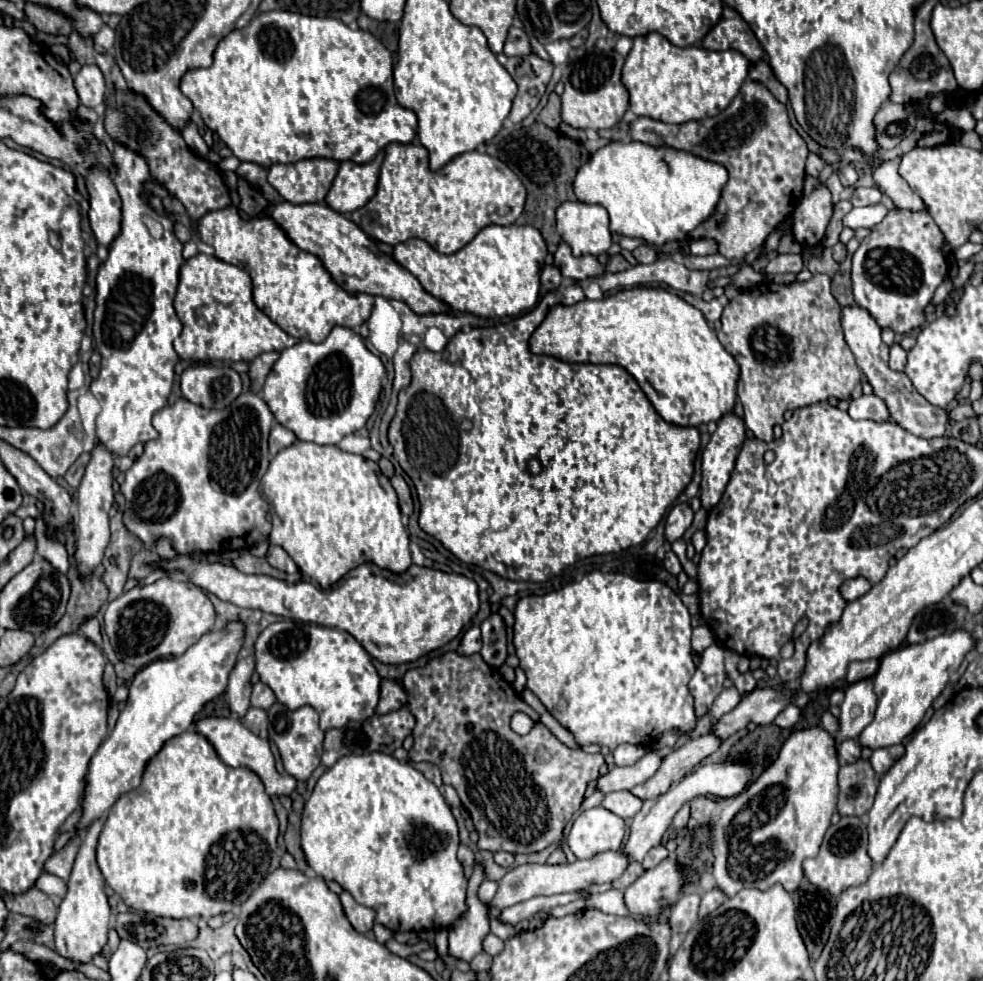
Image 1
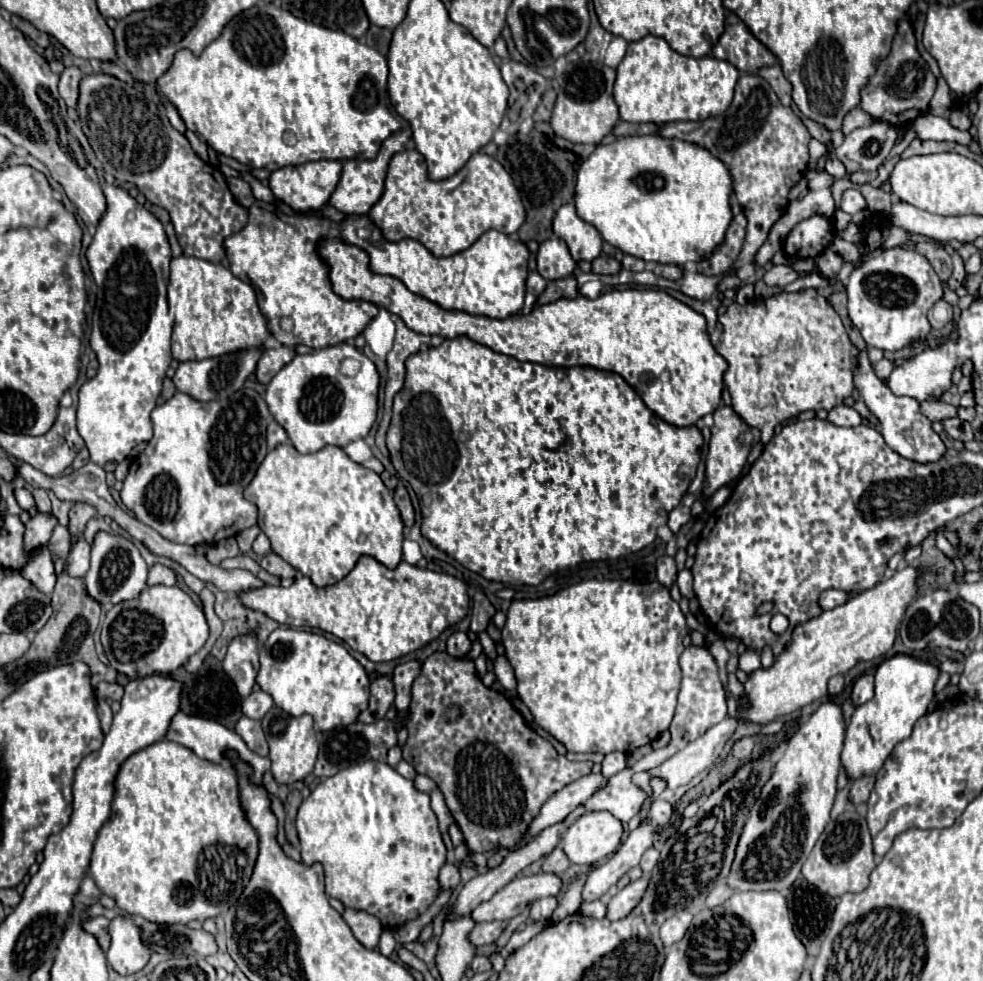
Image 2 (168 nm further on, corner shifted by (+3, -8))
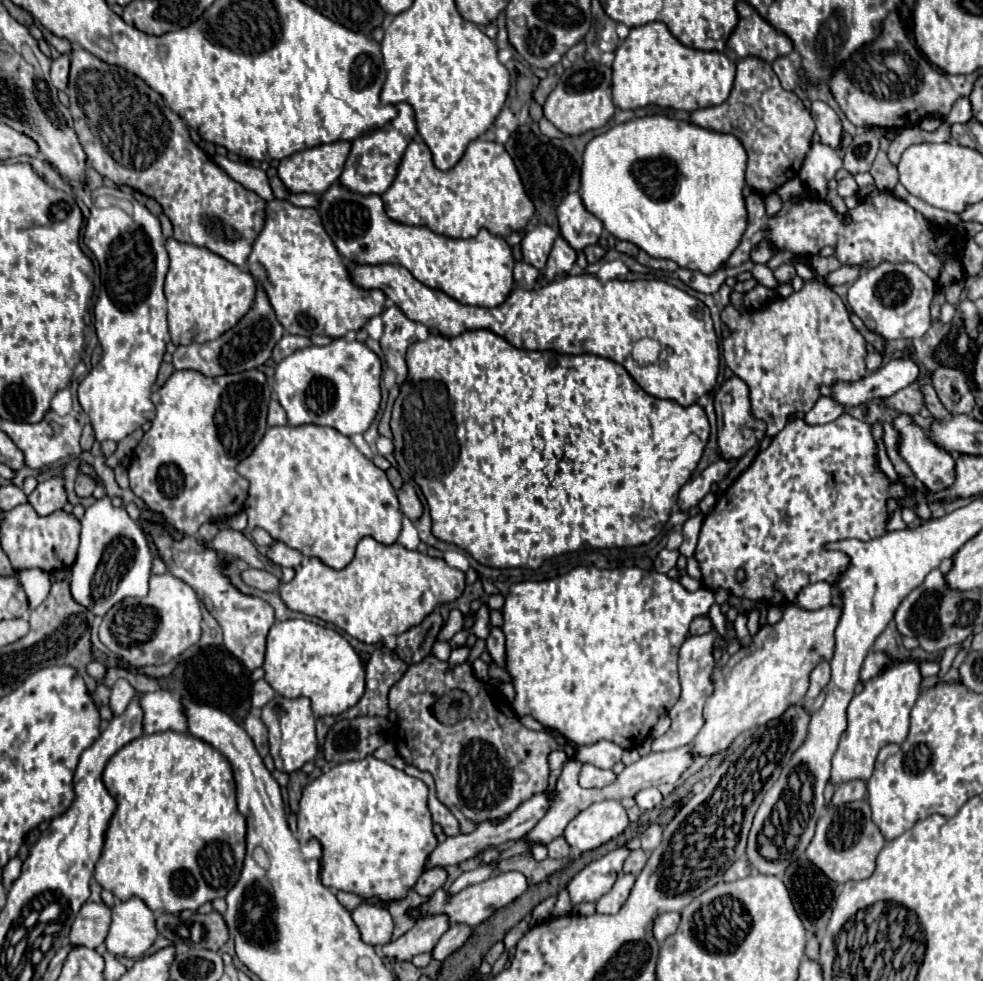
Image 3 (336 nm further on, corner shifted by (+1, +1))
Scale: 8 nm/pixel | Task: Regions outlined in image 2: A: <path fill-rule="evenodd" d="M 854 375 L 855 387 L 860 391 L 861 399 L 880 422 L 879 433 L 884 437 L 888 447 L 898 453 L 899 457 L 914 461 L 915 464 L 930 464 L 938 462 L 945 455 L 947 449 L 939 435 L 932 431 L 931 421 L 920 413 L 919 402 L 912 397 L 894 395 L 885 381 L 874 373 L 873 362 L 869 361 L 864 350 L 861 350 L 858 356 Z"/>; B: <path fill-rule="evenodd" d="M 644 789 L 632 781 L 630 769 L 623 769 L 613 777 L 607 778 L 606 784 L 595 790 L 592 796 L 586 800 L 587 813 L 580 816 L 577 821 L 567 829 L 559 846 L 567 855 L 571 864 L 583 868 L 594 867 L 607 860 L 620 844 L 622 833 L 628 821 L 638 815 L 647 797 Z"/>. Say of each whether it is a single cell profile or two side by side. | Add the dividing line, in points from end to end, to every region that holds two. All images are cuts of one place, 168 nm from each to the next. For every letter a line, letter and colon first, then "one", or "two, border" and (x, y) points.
A: one
B: two, border (587, 812), (607, 810), (625, 825)

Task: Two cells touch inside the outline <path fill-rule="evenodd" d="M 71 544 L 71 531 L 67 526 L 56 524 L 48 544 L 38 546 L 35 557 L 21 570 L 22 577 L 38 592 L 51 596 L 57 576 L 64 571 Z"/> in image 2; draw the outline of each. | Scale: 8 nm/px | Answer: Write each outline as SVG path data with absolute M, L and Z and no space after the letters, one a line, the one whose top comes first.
M56 524L52 532L52 538L48 541L48 549L55 566L55 575L61 575L64 571L65 561L71 548L71 531L67 526Z
M42 545L38 546L34 552L35 557L24 566L21 575L30 581L31 585L38 589L38 592L51 596L57 576L50 550L47 545Z

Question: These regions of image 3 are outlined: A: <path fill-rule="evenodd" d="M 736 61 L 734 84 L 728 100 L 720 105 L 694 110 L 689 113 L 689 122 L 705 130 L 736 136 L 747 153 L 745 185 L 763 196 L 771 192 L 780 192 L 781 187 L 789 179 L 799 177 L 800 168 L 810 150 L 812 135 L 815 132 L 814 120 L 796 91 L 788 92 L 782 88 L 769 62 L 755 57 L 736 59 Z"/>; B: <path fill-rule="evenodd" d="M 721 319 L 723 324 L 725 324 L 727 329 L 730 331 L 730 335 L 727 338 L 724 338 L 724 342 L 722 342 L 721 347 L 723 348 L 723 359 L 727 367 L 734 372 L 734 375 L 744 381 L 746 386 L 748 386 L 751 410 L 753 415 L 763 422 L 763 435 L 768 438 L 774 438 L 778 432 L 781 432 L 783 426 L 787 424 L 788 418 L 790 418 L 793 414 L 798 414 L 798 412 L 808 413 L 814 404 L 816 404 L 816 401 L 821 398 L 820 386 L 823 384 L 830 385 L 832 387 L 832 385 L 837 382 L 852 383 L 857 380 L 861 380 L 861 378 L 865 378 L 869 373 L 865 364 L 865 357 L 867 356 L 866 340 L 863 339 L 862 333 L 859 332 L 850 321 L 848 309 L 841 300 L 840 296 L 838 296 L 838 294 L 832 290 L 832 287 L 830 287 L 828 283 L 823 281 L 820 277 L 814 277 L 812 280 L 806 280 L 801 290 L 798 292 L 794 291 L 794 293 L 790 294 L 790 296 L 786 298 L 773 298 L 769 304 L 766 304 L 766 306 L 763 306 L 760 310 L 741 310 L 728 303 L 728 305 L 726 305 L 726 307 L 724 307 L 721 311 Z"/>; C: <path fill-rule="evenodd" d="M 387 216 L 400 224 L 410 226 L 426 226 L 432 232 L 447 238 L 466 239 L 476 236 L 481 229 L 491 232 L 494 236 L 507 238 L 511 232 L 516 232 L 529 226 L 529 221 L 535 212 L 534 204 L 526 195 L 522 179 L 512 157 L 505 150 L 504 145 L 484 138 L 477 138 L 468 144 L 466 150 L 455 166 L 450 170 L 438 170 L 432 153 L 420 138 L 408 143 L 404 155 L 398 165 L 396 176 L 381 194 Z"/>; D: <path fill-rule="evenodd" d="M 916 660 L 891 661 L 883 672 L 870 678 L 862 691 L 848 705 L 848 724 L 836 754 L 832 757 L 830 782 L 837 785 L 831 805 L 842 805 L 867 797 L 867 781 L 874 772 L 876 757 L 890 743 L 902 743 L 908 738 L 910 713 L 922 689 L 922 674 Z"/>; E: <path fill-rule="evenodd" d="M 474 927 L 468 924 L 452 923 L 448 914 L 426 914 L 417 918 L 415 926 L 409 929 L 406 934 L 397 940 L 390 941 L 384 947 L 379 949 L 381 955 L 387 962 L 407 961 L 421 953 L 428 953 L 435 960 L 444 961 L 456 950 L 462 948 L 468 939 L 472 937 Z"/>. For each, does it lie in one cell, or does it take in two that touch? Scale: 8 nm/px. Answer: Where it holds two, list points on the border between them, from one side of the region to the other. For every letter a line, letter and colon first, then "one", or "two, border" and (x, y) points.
A: one
B: one
C: one
D: two, border (866, 781), (856, 778), (843, 781), (837, 785)
E: two, border (452, 923), (436, 942), (430, 953)

